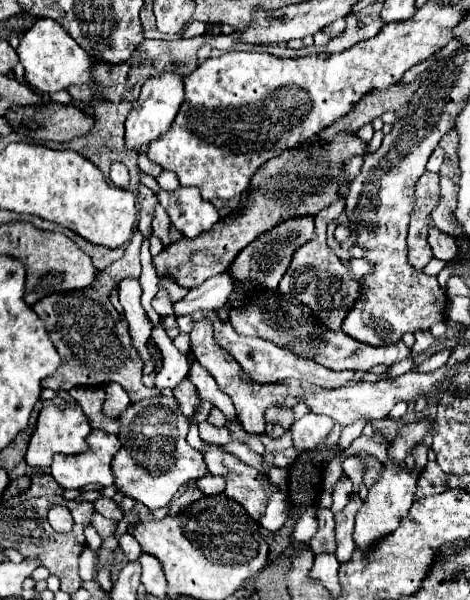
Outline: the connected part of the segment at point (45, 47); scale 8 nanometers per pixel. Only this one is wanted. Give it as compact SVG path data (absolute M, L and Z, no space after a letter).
M42 18L38 20L30 30L26 30L20 36L20 46L18 46L18 58L20 64L24 66L24 78L26 82L36 88L38 92L56 92L64 90L72 84L90 84L90 66L92 58L68 36L68 32L54 20Z

